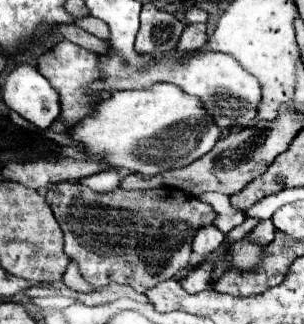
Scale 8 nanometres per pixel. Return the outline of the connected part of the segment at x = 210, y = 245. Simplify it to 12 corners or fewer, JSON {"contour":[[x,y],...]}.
{"contour":[[215,225],[199,229],[193,251],[205,259],[217,251],[225,235]]}

